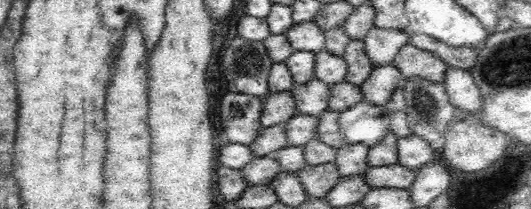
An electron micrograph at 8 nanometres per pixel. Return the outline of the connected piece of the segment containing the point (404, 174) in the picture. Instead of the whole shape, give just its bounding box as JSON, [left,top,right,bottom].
[362,164,416,189]

